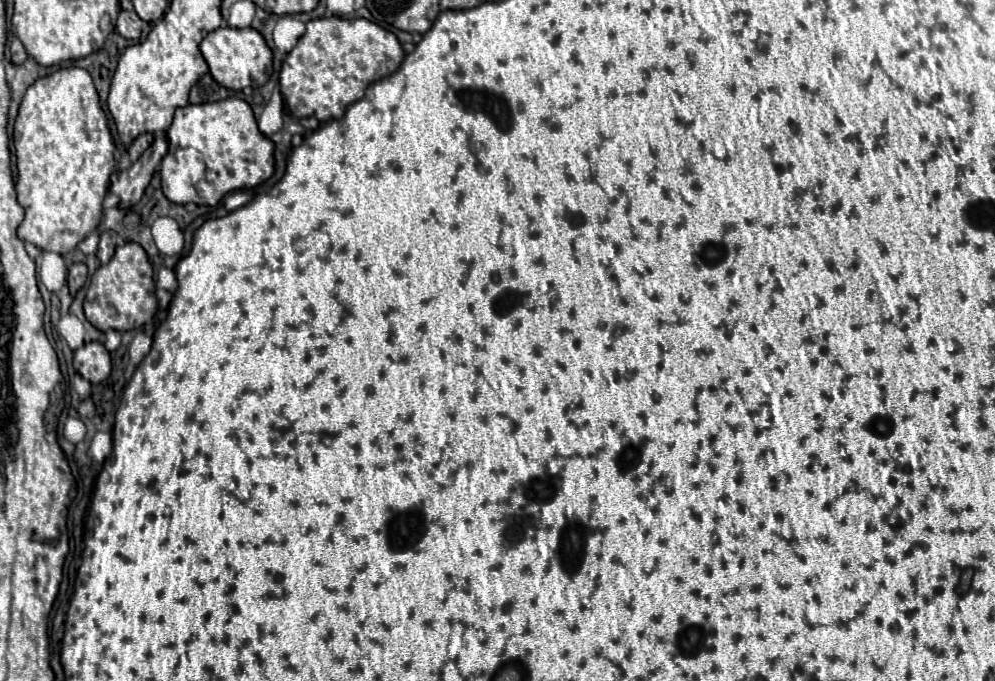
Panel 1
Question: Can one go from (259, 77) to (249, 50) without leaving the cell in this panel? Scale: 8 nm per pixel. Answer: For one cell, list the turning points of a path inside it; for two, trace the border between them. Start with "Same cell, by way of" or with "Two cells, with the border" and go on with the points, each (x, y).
Same cell, by way of (251, 64)

